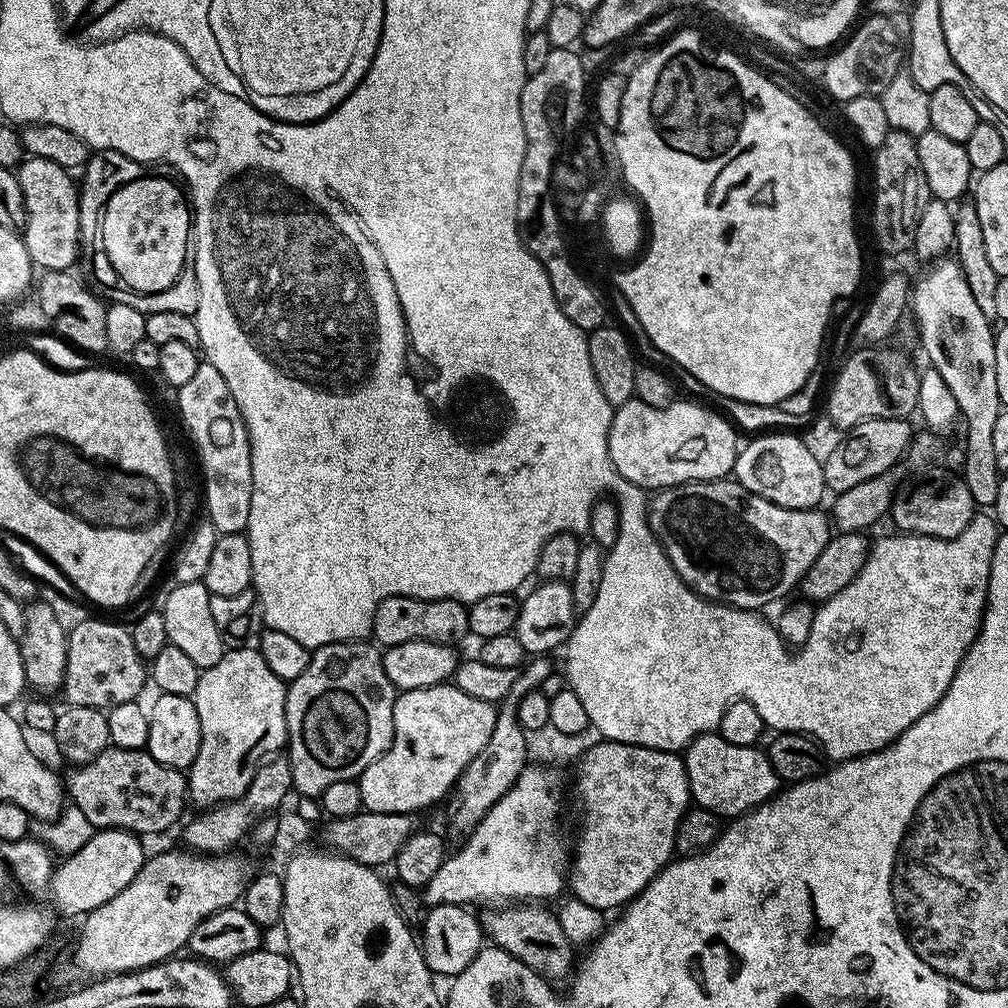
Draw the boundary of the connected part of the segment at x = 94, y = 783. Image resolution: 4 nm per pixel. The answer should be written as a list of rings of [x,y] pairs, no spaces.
[[[109,746],[102,750],[102,754],[98,754],[98,758],[94,758],[90,762],[81,764],[71,769],[73,772],[69,774],[68,780],[66,776],[66,796],[71,803],[78,806],[78,810],[82,810],[82,814],[86,814],[86,818],[90,818],[93,829],[103,830],[106,828],[122,828],[125,832],[134,832],[137,834],[145,834],[144,832],[164,832],[180,815],[184,812],[184,800],[189,799],[188,781],[185,773],[179,768],[171,768],[162,762],[158,762],[148,753],[147,750],[126,750],[125,748],[118,748]]]

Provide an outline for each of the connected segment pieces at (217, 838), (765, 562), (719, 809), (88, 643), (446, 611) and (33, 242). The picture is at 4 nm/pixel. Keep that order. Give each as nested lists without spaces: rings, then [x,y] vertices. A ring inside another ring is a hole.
[[[269,758],[260,765],[254,774],[250,786],[236,800],[228,800],[214,808],[201,811],[184,828],[184,840],[189,849],[200,854],[224,854],[232,848],[244,835],[255,829],[256,821],[275,813],[285,803],[288,792],[293,791],[292,771],[287,759]],[[280,759],[280,760],[276,760]]]
[[[732,478],[659,489],[648,501],[648,525],[686,586],[708,600],[749,610],[764,610],[791,588],[793,591],[834,535],[829,517],[820,510],[783,508],[746,490]]]
[[[716,732],[695,736],[683,749],[682,759],[688,791],[695,807],[710,810],[721,818],[743,816],[750,809],[765,804],[776,795],[782,784],[774,766],[770,766],[767,751],[756,746],[734,746],[734,742],[726,742],[726,738]]]
[[[84,620],[71,625],[68,633],[68,661],[62,696],[68,704],[105,710],[139,697],[146,684],[146,661],[134,650],[131,631],[108,620]]]
[[[391,596],[374,610],[372,636],[377,645],[393,648],[402,642],[425,640],[439,644],[459,645],[459,640],[469,639],[468,609],[459,600],[423,600],[409,596]]]
[[[28,156],[19,165],[16,177],[26,202],[22,235],[33,265],[44,272],[67,272],[82,252],[80,193],[73,173],[46,158]]]

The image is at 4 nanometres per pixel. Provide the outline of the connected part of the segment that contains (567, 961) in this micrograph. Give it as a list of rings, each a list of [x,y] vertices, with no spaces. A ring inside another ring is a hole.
[[[516,902],[511,906],[496,906],[482,916],[482,932],[485,937],[488,936],[493,945],[511,954],[514,959],[521,960],[530,970],[534,970],[543,980],[557,982],[556,980],[567,981],[574,972],[574,960],[572,964],[573,944],[566,938],[562,931],[559,915],[555,911],[547,912],[547,907],[541,906],[536,902]]]

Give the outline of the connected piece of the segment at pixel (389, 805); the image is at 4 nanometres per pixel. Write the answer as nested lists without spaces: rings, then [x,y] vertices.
[[[445,682],[435,684],[429,688],[422,690],[410,690],[409,692],[400,692],[396,697],[396,705],[394,706],[394,730],[392,731],[392,744],[388,747],[384,755],[379,756],[370,766],[366,766],[364,773],[358,777],[360,785],[360,793],[362,794],[362,805],[370,812],[406,812],[416,814],[419,808],[428,808],[431,804],[436,804],[444,795],[451,793],[456,787],[456,782],[460,775],[464,773],[464,767],[470,763],[474,757],[482,750],[482,746],[486,746],[486,742],[490,742],[490,734],[494,734],[494,726],[496,725],[496,714],[498,708],[496,704],[490,702],[482,702],[482,698],[470,698],[470,694],[466,694],[462,690],[458,690],[455,683]]]

